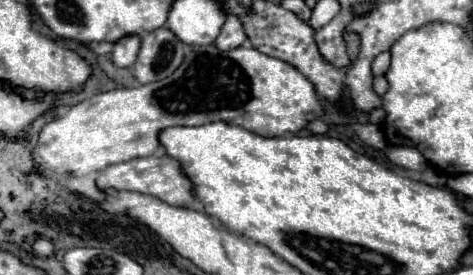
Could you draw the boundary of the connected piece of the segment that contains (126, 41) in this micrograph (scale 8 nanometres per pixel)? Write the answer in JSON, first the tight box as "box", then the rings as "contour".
{"box":[112,36,140,68],"contour":[[[124,36],[114,44],[112,62],[120,68],[130,68],[138,56],[138,48],[140,48],[140,36]]]}

